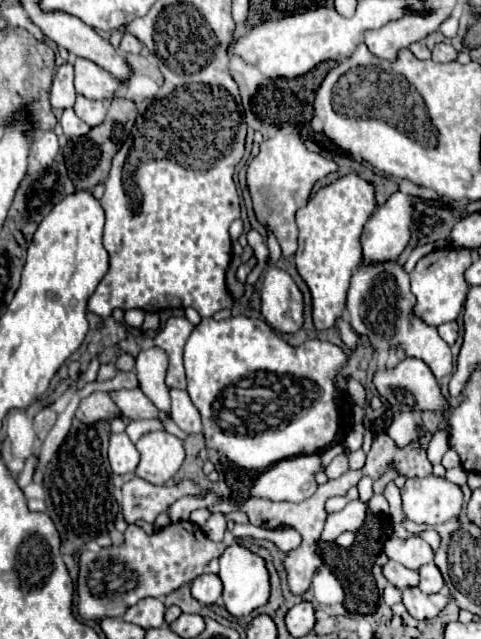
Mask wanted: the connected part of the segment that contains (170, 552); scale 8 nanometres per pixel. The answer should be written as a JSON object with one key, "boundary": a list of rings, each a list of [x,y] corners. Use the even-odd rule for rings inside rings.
{"boundary":[[[171,522],[171,524],[163,526],[163,528],[153,530],[151,534],[147,534],[143,528],[129,526],[127,532],[125,532],[125,542],[123,542],[121,546],[99,548],[97,552],[93,552],[93,550],[83,550],[83,552],[81,552],[81,558],[79,558],[79,578],[77,578],[77,614],[79,614],[85,622],[87,622],[87,620],[101,620],[101,618],[107,618],[107,616],[109,616],[109,618],[121,618],[121,616],[125,614],[125,610],[127,610],[129,606],[137,604],[139,600],[149,598],[149,596],[151,596],[151,598],[165,598],[169,592],[177,590],[183,582],[191,582],[191,580],[195,580],[199,574],[203,574],[207,562],[209,562],[211,558],[215,558],[215,556],[221,556],[223,550],[225,550],[225,546],[223,546],[221,542],[213,542],[213,540],[209,540],[209,538],[203,534],[203,530],[201,530],[197,524],[193,524],[193,522]]]}

